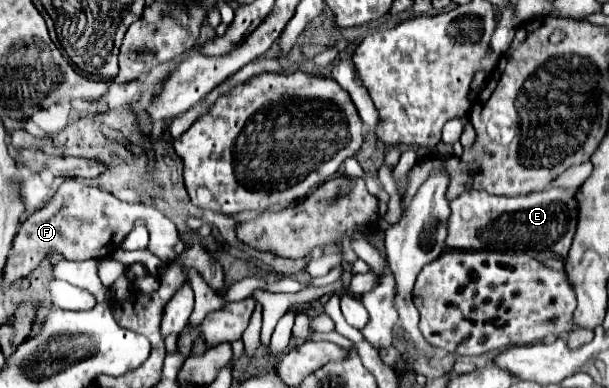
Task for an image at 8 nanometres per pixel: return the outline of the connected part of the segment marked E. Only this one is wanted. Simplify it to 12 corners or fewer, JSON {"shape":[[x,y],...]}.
{"shape":[[571,191],[451,203],[453,249],[569,253]]}

